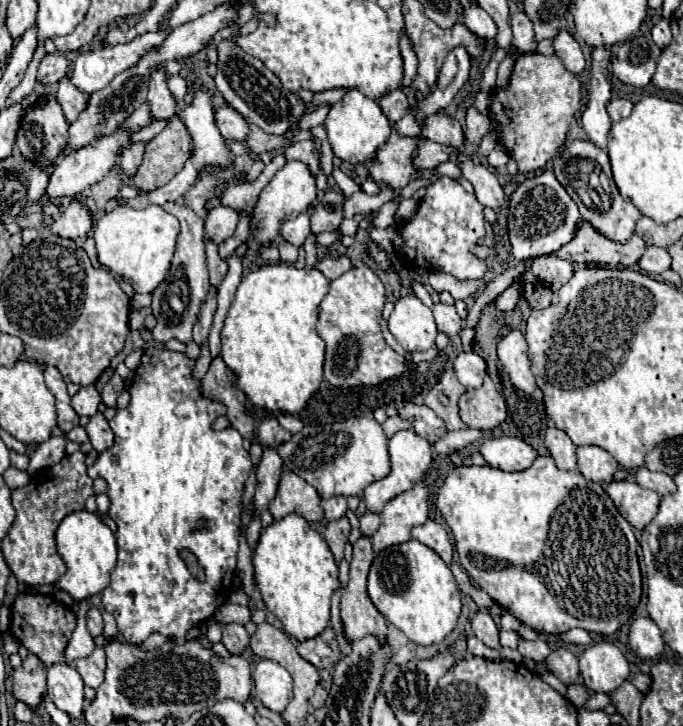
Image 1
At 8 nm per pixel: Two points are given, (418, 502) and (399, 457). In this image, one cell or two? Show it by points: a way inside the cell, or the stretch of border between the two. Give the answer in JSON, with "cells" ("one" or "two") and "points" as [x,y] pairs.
{"cells":"two","points":[[388,502],[396,497],[396,495],[409,491],[413,486],[423,481],[424,477],[428,475],[429,470],[433,467]]}

